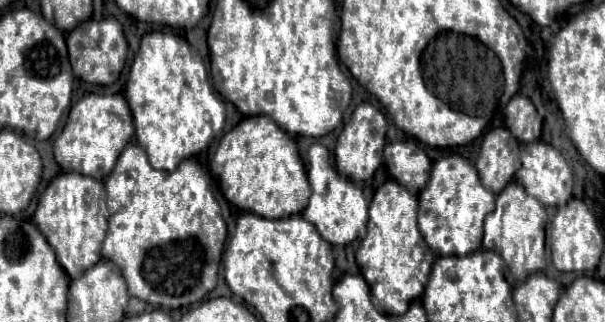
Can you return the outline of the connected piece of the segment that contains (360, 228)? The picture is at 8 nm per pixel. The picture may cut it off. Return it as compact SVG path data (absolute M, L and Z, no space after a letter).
M315 143L309 149L309 185L311 185L311 199L307 209L303 211L303 217L317 225L317 231L325 241L331 245L349 245L355 239L365 237L365 225L367 225L367 201L363 197L363 191L353 185L349 179L341 177L329 163L329 151Z

